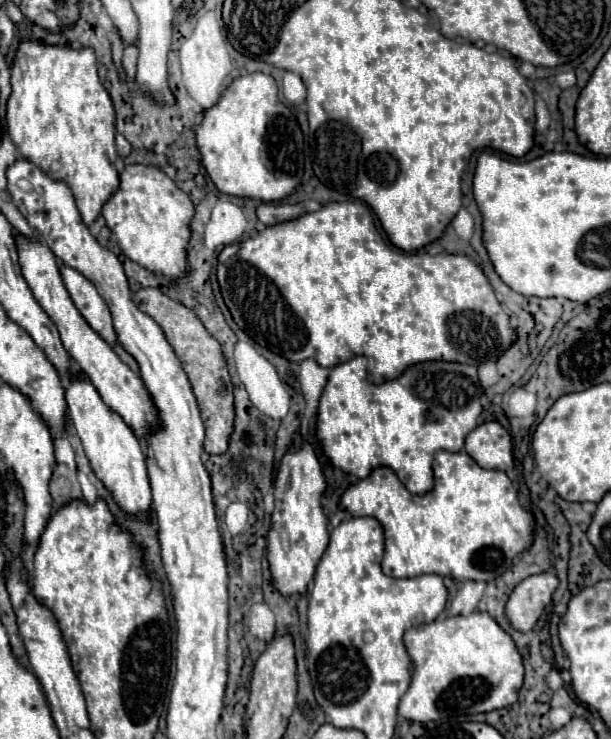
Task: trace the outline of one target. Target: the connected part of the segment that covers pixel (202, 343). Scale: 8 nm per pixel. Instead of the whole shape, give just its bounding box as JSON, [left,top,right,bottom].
[134,287,234,455]

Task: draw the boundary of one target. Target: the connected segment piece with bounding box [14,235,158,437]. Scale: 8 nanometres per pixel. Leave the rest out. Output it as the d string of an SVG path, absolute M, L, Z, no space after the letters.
M16 235L14 237L18 243L18 259L22 267L22 275L32 289L34 297L38 299L40 307L46 311L46 315L54 321L54 325L60 331L62 345L70 353L70 357L78 363L80 371L90 379L90 383L96 387L104 403L114 409L132 429L138 437L146 437L154 425L158 425L156 419L156 409L152 405L152 399L140 379L138 373L134 373L126 363L120 361L120 357L112 351L112 347L84 321L84 317L78 313L74 307L68 289L62 283L56 257L50 251L50 247L42 245L38 237L26 237L26 235Z

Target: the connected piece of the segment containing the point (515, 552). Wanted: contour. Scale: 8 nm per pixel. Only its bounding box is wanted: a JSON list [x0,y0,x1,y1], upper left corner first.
[338,451,534,581]

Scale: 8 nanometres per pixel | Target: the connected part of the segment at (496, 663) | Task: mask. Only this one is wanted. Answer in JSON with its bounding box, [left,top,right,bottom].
[398,613,524,723]

